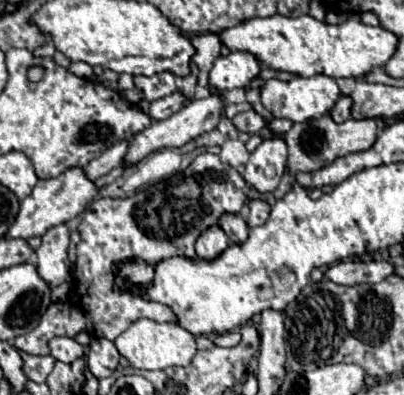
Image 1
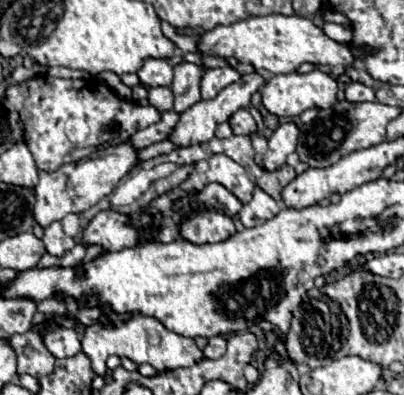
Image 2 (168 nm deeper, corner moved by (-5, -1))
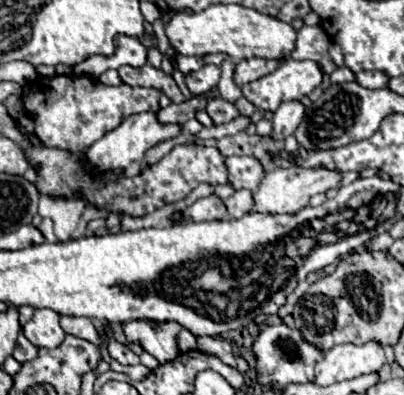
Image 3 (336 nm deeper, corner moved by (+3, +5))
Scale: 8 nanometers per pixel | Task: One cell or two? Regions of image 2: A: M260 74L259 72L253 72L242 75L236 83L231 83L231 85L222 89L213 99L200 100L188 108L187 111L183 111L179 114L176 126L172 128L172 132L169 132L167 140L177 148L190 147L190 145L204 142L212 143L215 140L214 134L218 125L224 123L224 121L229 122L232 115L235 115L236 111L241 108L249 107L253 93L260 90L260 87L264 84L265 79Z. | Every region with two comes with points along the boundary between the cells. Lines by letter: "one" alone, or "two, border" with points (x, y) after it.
A: one

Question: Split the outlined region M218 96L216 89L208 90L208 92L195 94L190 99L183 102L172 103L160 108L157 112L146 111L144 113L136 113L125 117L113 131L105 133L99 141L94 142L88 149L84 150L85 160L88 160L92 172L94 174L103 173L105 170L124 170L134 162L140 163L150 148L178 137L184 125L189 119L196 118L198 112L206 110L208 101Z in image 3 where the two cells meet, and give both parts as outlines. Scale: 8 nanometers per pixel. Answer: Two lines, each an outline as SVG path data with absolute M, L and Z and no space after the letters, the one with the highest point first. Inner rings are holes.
M216 89L208 90L208 92L195 94L190 99L185 99L183 102L172 103L157 111L157 117L160 122L177 123L177 125L184 125L189 119L196 118L198 112L206 110L208 101L213 97L218 96Z
M146 111L125 117L113 131L105 133L99 141L94 142L88 149L84 150L85 160L88 160L94 174L103 173L105 170L124 170L134 162L140 163L150 148L178 137L182 126L177 123L160 122L157 112Z

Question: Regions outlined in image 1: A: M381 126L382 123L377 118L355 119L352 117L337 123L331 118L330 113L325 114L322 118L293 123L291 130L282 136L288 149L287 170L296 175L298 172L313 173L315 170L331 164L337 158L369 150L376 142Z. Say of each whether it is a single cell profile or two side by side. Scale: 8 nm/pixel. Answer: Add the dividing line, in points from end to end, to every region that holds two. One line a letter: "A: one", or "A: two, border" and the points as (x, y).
A: one

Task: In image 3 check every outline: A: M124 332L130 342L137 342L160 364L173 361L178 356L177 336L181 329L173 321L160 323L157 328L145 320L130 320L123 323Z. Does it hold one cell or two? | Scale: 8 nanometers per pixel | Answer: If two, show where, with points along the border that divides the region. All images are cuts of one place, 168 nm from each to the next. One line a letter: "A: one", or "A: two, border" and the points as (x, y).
A: one

